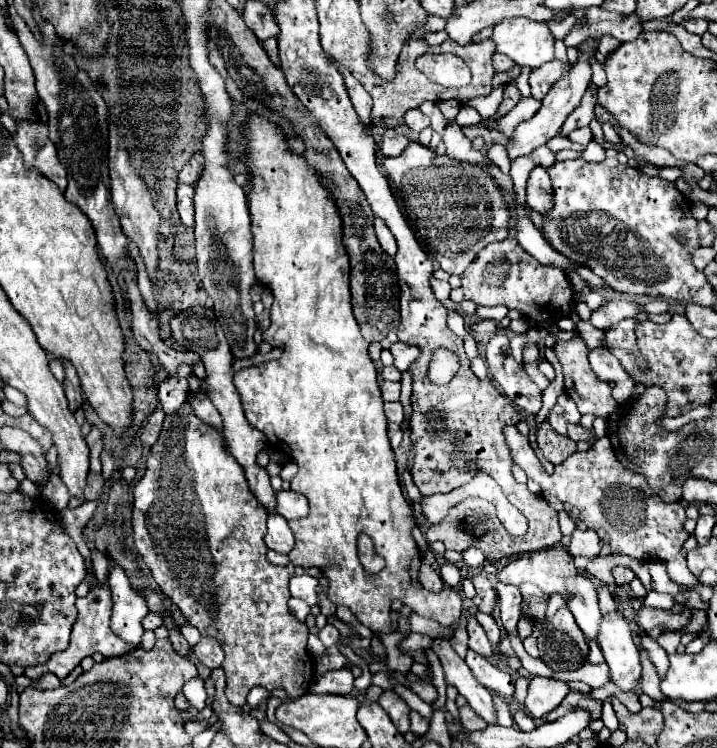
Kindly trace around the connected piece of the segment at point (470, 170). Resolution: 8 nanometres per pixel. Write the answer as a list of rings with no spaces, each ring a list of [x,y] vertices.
[[[410,143],[408,149],[398,157],[382,157],[380,165],[392,183],[396,203],[402,215],[406,217],[414,237],[422,245],[424,253],[430,259],[434,259],[446,273],[462,275],[480,249],[484,249],[488,243],[502,241],[508,237],[508,219],[510,219],[508,203],[502,199],[502,193],[494,185],[492,177],[484,173],[480,167],[450,159],[446,155],[440,157],[420,143]]]

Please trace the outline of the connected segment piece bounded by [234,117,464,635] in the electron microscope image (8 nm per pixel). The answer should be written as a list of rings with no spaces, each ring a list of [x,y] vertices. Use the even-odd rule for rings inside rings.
[[[252,117],[248,129],[246,163],[254,183],[248,193],[254,235],[254,269],[256,277],[264,281],[274,295],[270,329],[264,331],[264,341],[282,349],[282,355],[268,363],[250,365],[234,373],[234,385],[242,397],[248,423],[262,431],[274,449],[286,453],[298,463],[292,489],[306,495],[310,501],[310,515],[288,523],[296,537],[296,545],[288,557],[296,567],[322,569],[330,583],[328,599],[336,605],[346,605],[362,625],[378,635],[396,631],[390,619],[390,605],[394,599],[402,601],[418,615],[436,619],[442,627],[454,627],[462,617],[462,595],[452,587],[444,587],[440,593],[428,591],[418,579],[422,557],[418,543],[412,537],[416,519],[398,485],[376,367],[368,355],[368,343],[360,335],[358,323],[352,315],[348,283],[350,261],[342,245],[342,221],[336,205],[318,183],[314,169],[310,169],[302,157],[288,151],[280,129],[262,117]],[[360,531],[374,541],[376,555],[386,561],[386,567],[378,575],[366,573],[358,561],[356,537]]]

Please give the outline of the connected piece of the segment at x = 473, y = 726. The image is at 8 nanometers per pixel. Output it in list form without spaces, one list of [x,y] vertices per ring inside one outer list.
[[[468,705],[460,707],[460,721],[466,731],[480,731],[486,727],[486,723],[476,713],[472,713],[472,709]]]

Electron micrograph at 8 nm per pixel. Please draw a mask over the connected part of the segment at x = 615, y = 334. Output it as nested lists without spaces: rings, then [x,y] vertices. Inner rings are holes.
[[[635,318],[622,319],[616,327],[612,329],[606,329],[604,331],[604,345],[608,349],[612,347],[618,347],[618,349],[624,349],[628,353],[634,355],[636,359],[636,365],[640,369],[646,369],[646,359],[642,357],[642,353],[638,353],[638,345],[636,345],[636,333],[634,333],[634,325],[636,325]]]

